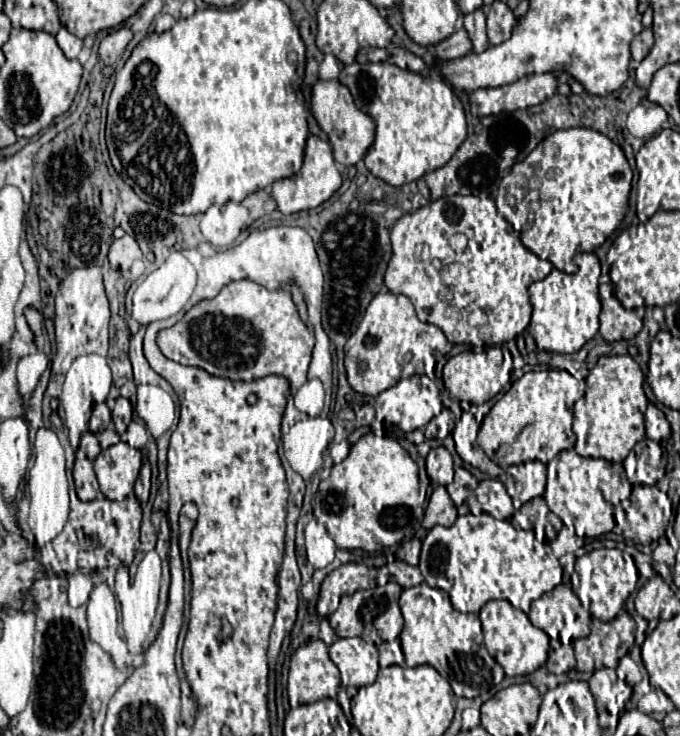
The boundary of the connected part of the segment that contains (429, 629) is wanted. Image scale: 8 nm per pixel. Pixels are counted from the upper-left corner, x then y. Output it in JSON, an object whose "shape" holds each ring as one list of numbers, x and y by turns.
{"shape":[[424,582,402,590,400,610,404,616,400,646,406,666,434,666,450,682,456,696,476,698,490,692,492,668,496,662,484,646,479,614,454,610,448,600,448,592,440,592,440,588,430,588]]}

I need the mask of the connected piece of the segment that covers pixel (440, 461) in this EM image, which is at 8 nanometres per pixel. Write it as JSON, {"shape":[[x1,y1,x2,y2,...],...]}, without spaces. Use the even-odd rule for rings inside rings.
{"shape":[[440,446,440,448,432,448,430,454,426,456,426,472,432,484,440,484,446,486,452,482,454,478,454,468,452,468,452,456,450,452]]}

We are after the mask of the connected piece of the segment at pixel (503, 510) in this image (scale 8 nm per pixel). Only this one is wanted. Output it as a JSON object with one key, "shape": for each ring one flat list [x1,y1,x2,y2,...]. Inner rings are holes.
{"shape":[[498,479,481,481,466,500,470,513,487,513,498,520,508,519,516,511,504,484]]}

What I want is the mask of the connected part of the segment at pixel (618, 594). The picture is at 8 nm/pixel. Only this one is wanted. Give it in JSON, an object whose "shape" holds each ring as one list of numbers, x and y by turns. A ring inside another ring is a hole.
{"shape":[[632,546,632,549,635,551,635,556,617,547,600,548,600,550,592,550,586,556,576,560,575,573,578,573,579,580,582,580,580,586,588,588,590,604,586,604,586,606,592,612,592,616,596,616,602,622,610,622,622,610,628,594,637,589,639,578,645,578,646,583,656,574,651,556,644,554,636,546]]}

